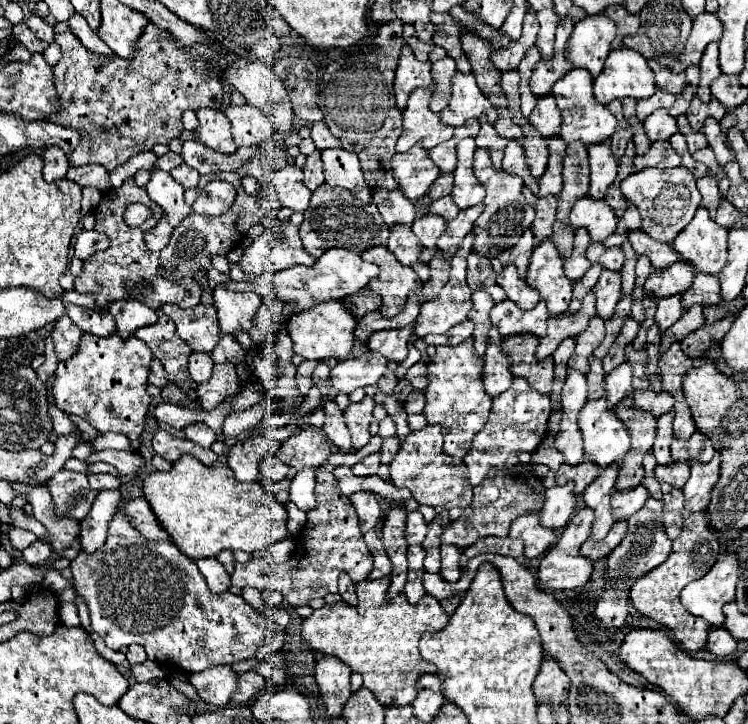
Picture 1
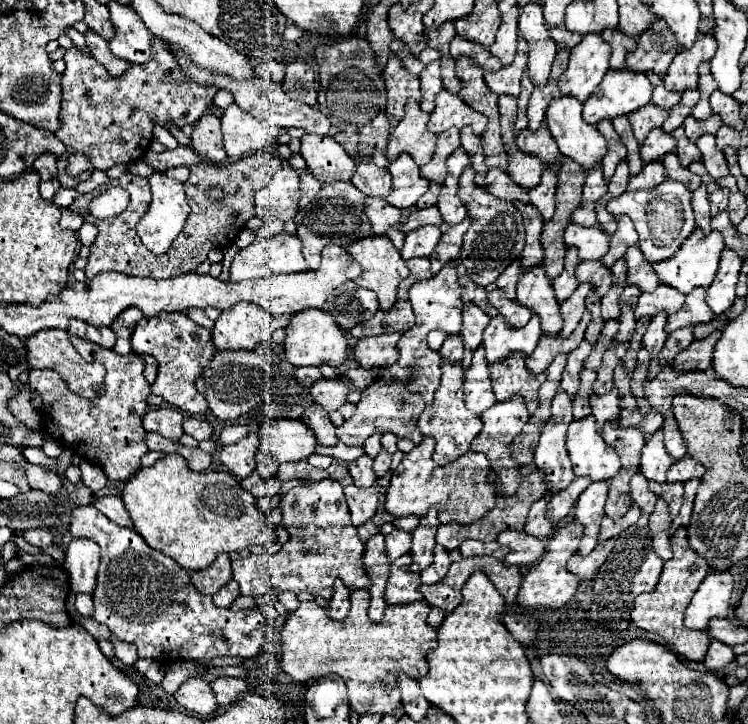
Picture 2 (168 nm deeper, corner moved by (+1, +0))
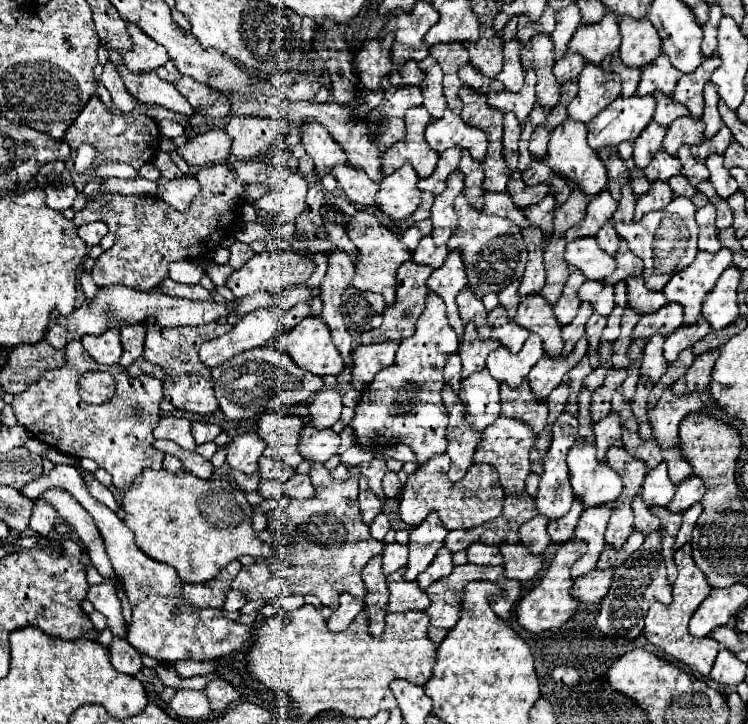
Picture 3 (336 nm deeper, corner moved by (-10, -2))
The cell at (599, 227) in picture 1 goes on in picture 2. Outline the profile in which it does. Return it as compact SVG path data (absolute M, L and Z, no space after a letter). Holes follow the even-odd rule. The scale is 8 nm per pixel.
M570 222L564 232L564 244L576 246L580 260L600 260L608 252L610 236L600 226L584 228Z

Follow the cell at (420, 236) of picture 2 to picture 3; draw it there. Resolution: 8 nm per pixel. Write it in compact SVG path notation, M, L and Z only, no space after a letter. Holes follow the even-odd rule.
M427 236L419 242L419 246L415 248L411 260L415 264L425 264L425 266L431 266L435 270L435 268L443 266L445 258L447 258L447 248L445 246L435 246L433 238Z

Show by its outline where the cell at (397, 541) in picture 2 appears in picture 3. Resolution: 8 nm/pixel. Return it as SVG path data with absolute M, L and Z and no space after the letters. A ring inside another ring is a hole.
M385 544L383 550L383 574L391 574L407 564L407 546L405 544Z

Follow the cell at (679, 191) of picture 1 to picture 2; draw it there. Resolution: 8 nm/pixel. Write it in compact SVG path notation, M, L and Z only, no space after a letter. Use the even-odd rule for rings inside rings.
M668 178L662 184L658 184L656 188L644 188L640 192L624 192L616 198L610 198L606 208L616 218L622 216L622 214L632 218L632 222L636 226L636 232L640 236L638 246L644 252L644 258L650 264L656 264L660 260L666 260L666 258L674 256L674 252L682 246L682 242L696 228L690 200L692 200L690 190L682 182Z

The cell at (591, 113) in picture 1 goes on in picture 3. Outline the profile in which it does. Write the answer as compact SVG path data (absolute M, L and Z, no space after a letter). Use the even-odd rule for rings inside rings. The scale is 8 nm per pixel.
M567 118L561 126L557 126L551 132L547 164L557 176L563 176L573 188L581 190L587 196L595 196L607 188L607 170L603 162L597 158L597 154L589 148L587 126L581 122L571 122L571 118Z

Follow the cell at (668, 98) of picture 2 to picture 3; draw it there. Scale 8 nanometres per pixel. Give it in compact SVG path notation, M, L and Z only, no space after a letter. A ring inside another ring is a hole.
M657 94L657 110L655 110L653 122L661 126L671 126L671 122L679 116L687 116L687 108L683 104L675 104L673 98Z

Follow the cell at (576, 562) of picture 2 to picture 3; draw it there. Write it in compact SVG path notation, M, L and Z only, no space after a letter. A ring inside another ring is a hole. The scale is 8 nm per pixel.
M593 570L583 578L577 578L573 584L571 596L581 604L595 604L605 598L611 588L613 570Z

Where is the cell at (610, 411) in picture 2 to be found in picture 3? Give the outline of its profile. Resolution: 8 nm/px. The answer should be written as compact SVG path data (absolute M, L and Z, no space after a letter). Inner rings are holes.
M611 412L601 422L593 424L593 432L595 432L595 448L597 448L599 462L605 460L607 450L611 446L617 446L617 448L623 446L623 442L621 442L621 422L619 422L619 416L615 412Z

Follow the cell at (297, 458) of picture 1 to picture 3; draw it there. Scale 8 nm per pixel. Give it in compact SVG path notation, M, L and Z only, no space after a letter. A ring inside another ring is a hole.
M267 412L257 422L257 436L267 444L265 456L283 460L295 468L303 458L297 452L297 444L303 430L303 418L285 416L281 412Z

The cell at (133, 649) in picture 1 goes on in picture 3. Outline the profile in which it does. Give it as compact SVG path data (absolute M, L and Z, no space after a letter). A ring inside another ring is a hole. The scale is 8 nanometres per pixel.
M113 638L111 646L109 646L109 656L111 656L111 664L117 672L121 674L129 674L135 676L143 664L141 664L141 654L127 642L121 638Z

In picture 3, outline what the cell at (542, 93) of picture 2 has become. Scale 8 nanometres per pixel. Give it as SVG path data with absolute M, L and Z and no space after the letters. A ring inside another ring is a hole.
M539 126L533 132L531 142L529 142L529 152L531 152L531 158L533 160L547 158L547 138L549 138L549 132L545 130L545 126Z

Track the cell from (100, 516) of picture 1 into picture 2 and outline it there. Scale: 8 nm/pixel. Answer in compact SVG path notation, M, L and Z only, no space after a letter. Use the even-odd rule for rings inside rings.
M74 538L66 550L66 560L64 560L64 570L68 572L68 582L72 592L86 592L92 594L94 586L96 586L96 570L98 570L98 562L100 562L100 548L96 542L88 540L88 538Z

